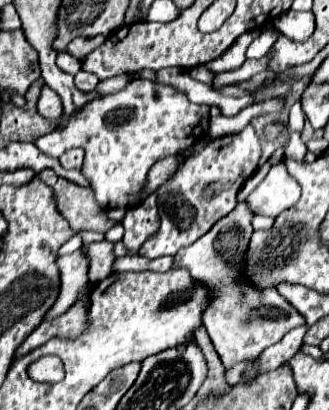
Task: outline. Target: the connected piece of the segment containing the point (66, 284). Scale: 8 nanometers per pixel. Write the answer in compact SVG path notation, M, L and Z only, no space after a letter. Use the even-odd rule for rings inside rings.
M76 251L72 255L64 255L58 259L60 275L62 275L62 287L56 305L50 309L46 319L54 319L62 315L66 309L74 305L82 289L90 289L92 283L88 279L88 255L86 251Z

